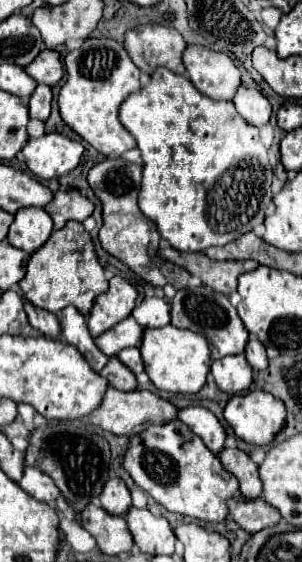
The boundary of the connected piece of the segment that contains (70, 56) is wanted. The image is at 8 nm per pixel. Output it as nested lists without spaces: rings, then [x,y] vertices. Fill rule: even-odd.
[[[87,39],[81,49],[67,53],[65,69],[67,83],[59,93],[59,113],[63,121],[105,157],[121,157],[125,151],[133,149],[135,139],[117,119],[117,111],[127,95],[139,91],[141,71],[127,57],[123,45],[113,39]]]

